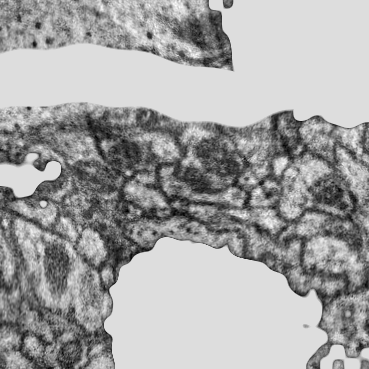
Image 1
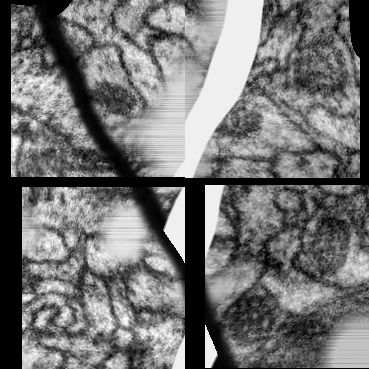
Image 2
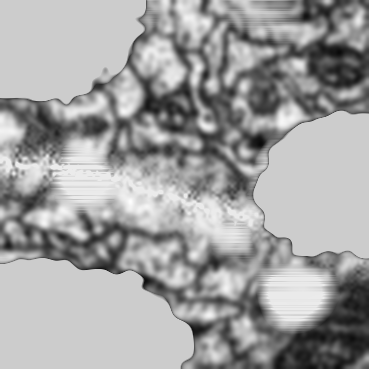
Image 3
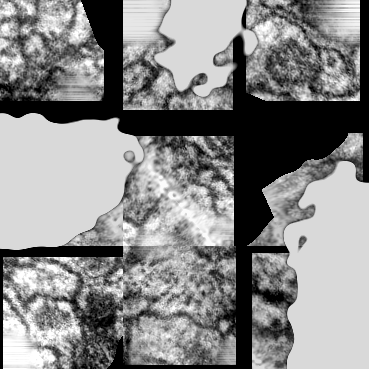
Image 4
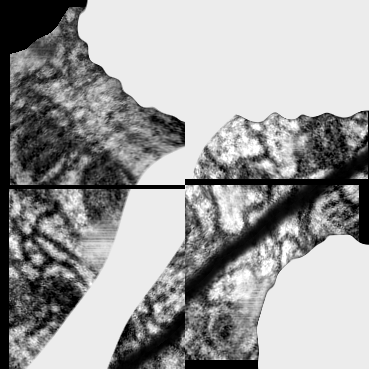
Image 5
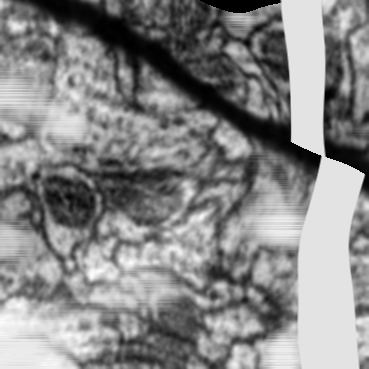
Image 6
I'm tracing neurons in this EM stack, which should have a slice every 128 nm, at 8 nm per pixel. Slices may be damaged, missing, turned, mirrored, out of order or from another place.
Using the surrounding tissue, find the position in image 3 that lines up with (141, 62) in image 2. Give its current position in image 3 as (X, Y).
(187, 44)

